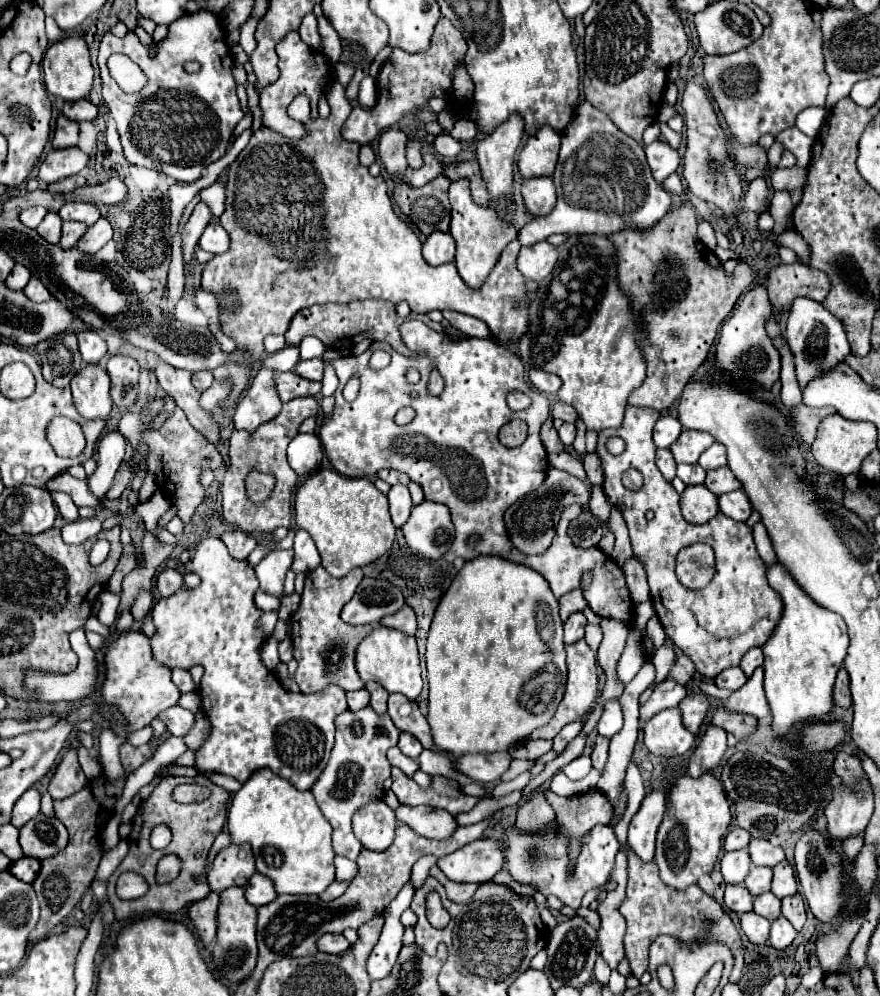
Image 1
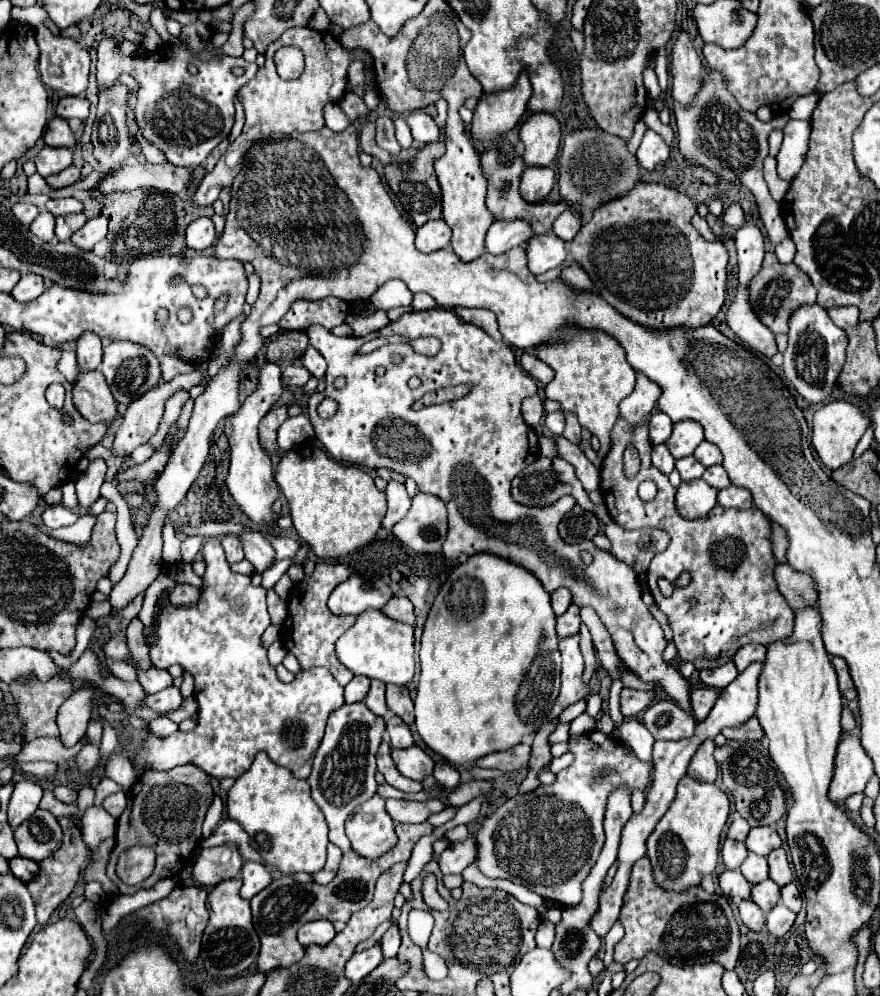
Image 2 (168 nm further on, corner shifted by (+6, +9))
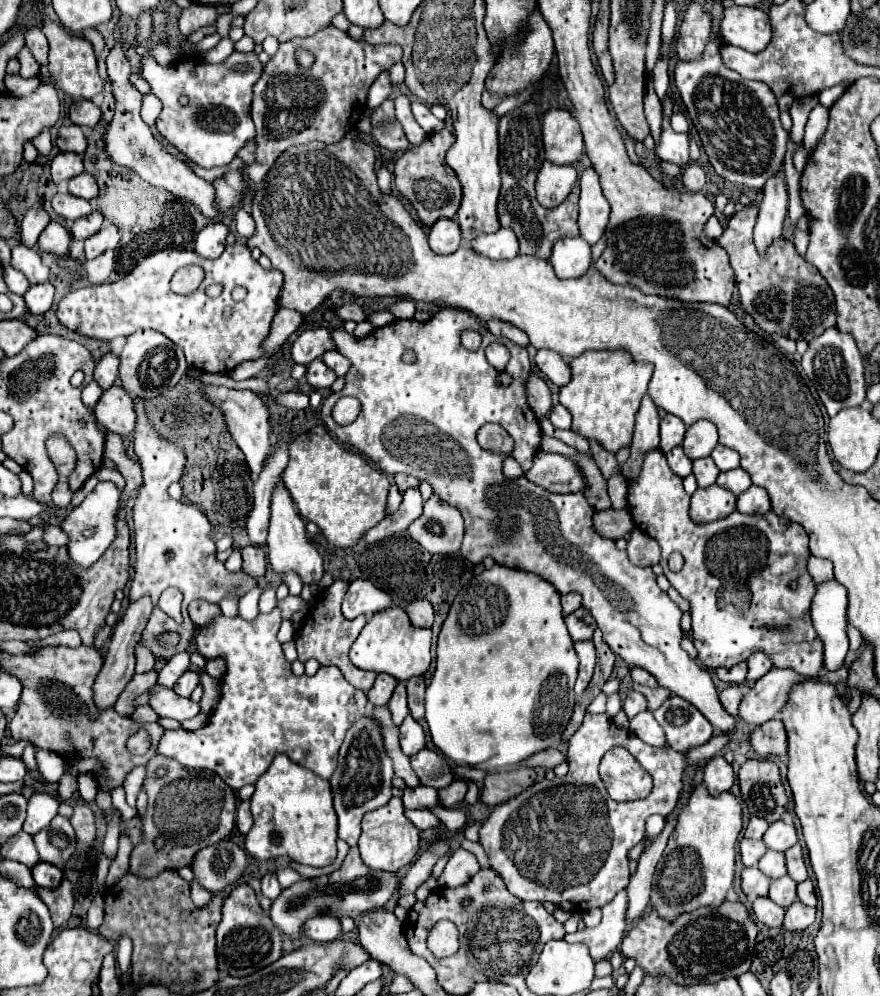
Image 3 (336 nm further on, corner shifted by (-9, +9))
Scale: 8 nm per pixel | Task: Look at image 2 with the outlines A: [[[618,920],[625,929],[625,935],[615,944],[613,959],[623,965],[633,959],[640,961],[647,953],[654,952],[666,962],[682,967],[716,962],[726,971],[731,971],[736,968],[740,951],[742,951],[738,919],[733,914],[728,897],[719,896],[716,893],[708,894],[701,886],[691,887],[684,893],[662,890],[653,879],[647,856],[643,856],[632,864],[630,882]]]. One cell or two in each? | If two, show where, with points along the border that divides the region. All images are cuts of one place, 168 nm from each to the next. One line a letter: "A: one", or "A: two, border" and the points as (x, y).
A: one

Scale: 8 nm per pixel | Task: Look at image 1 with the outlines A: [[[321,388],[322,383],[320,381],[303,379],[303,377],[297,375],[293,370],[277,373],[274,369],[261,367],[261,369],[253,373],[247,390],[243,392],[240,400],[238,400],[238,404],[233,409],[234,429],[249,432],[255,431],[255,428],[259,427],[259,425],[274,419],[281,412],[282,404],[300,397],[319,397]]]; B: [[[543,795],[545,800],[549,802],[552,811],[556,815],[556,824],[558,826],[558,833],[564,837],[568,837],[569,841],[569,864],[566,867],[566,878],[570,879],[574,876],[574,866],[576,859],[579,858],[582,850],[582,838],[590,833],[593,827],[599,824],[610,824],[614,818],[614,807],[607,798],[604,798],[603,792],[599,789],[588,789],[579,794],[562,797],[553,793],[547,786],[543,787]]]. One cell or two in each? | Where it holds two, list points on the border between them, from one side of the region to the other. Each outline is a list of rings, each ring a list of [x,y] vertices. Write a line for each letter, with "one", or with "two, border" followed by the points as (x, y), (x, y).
A: two, border (277, 373), (273, 377), (273, 388), (282, 403)
B: one

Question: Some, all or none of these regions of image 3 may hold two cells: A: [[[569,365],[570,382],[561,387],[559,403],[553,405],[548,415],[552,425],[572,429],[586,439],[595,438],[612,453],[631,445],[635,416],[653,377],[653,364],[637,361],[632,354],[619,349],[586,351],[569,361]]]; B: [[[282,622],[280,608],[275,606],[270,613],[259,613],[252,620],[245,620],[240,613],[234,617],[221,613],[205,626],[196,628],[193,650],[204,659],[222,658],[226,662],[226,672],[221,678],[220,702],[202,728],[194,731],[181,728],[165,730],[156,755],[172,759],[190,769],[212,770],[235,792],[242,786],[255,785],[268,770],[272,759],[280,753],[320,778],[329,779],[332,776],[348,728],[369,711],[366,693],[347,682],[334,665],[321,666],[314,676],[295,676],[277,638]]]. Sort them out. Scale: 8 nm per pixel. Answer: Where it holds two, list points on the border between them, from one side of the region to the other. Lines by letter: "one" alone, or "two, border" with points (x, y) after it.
A: two, border (559, 403), (569, 411), (572, 419), (571, 428)
B: one

